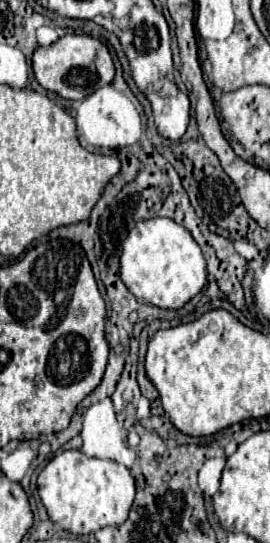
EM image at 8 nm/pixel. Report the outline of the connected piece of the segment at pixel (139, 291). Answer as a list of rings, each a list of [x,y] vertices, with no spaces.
[[[168,217],[138,221],[126,235],[120,255],[120,277],[138,301],[164,309],[180,309],[196,293],[200,293],[208,281],[206,259],[198,243],[192,239],[188,229]]]

